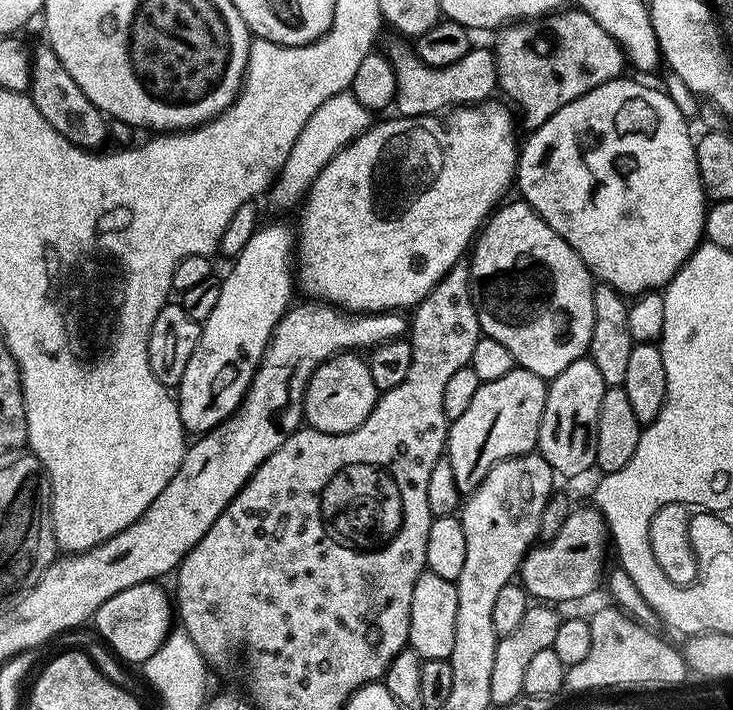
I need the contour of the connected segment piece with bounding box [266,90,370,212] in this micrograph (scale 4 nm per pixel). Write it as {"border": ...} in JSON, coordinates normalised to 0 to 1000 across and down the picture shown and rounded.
{"border":[[[477,127],[445,138],[445,144],[439,144],[439,149],[434,149],[434,155],[423,161],[417,177],[412,177],[412,189],[407,189],[401,199],[401,206],[396,210],[396,223],[390,223],[390,234],[385,234],[385,239],[371,255],[371,263],[363,272],[367,290],[377,299],[387,299],[398,292],[402,294],[441,237],[477,199],[488,196],[502,179],[505,179],[502,152],[494,149],[494,144],[488,144],[488,138],[483,138]]]}

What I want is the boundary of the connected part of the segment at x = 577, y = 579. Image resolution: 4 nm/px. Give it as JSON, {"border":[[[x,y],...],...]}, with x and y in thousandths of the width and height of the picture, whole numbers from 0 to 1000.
{"border":[[[804,713],[804,715],[782,714],[778,730],[772,730],[767,746],[756,752],[753,761],[746,765],[737,763],[722,772],[720,779],[709,794],[707,807],[708,821],[714,823],[722,841],[734,844],[737,848],[759,848],[753,845],[791,845],[795,839],[802,839],[813,827],[820,827],[821,818],[827,811],[824,800],[824,770],[831,770],[832,745],[824,732],[817,715]]]}

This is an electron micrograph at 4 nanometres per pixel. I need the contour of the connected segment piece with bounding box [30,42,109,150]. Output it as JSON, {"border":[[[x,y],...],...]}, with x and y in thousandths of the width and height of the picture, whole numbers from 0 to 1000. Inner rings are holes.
{"border":[[[55,59],[44,68],[44,123],[41,134],[46,149],[52,149],[52,161],[85,189],[95,200],[101,200],[108,208],[131,211],[138,207],[141,197],[149,196],[149,170],[141,158],[112,132],[106,115],[95,110],[90,93],[85,93],[85,82],[74,76],[74,70],[64,59]]]}

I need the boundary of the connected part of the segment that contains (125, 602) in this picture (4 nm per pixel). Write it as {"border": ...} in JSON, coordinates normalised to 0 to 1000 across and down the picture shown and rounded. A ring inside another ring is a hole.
{"border":[[[213,820],[177,825],[177,831],[166,831],[156,837],[156,842],[145,842],[131,862],[128,880],[136,896],[175,935],[195,938],[205,921],[214,918],[224,908],[225,899],[237,885],[237,851]]]}

